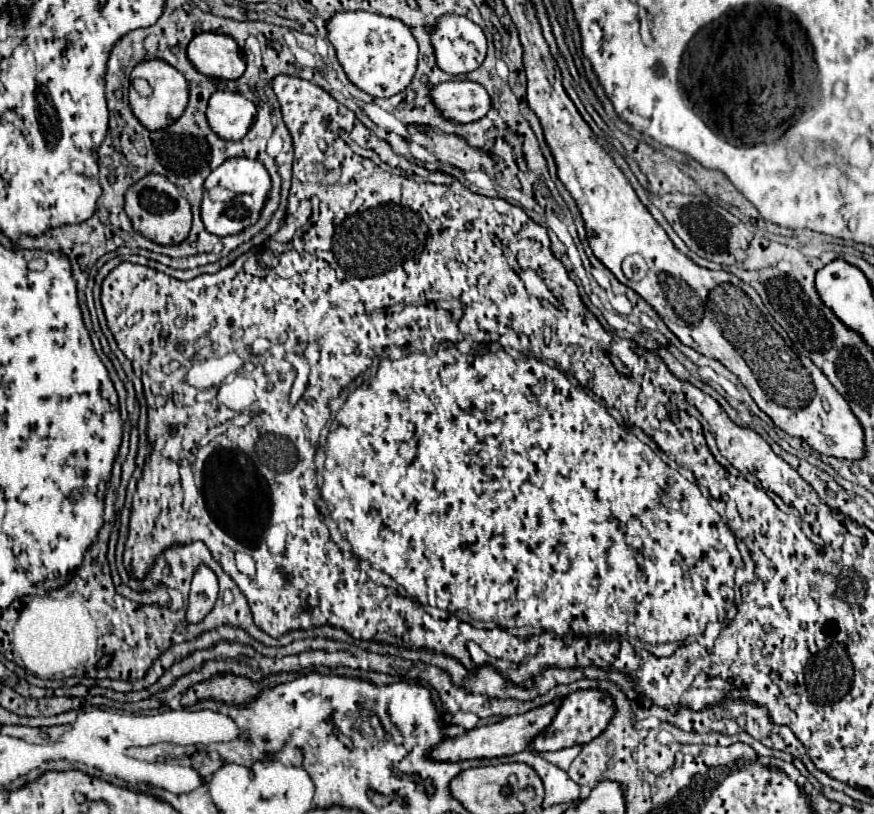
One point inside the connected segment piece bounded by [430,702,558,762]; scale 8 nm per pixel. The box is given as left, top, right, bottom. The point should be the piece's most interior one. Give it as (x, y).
(512, 735)

